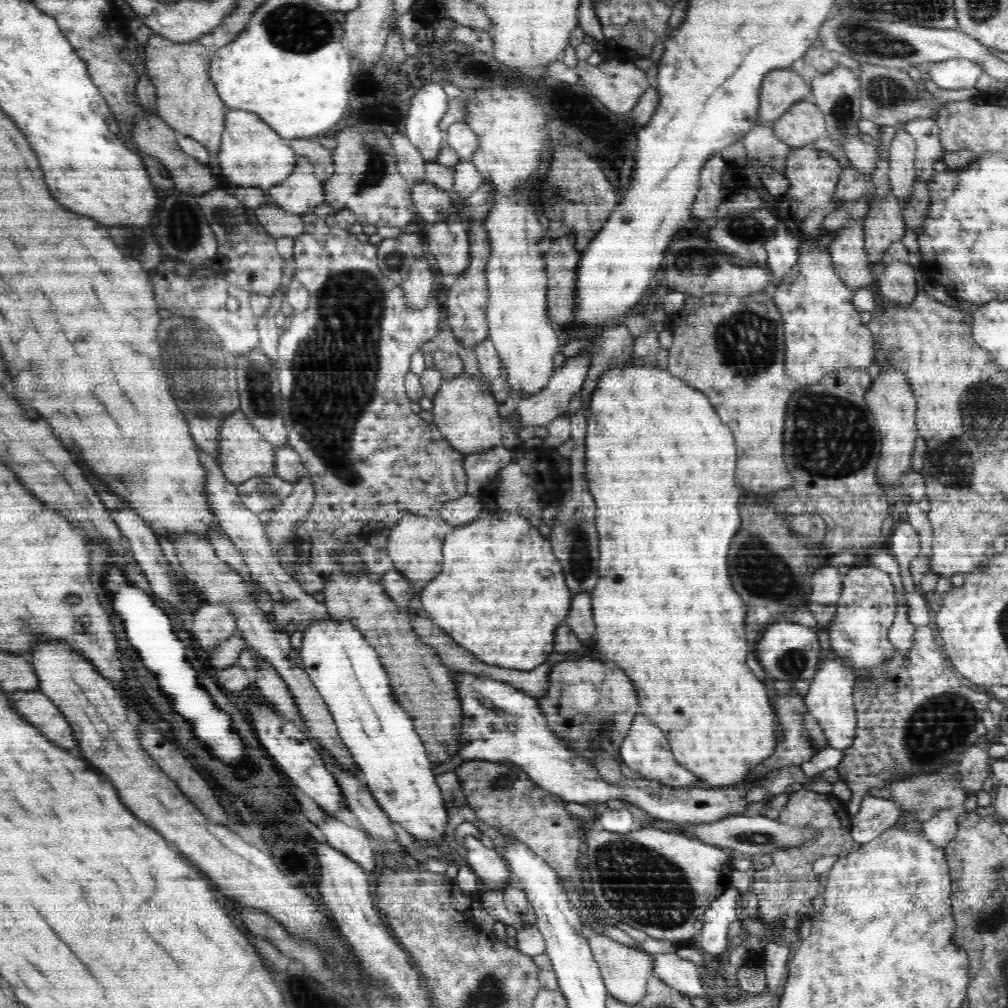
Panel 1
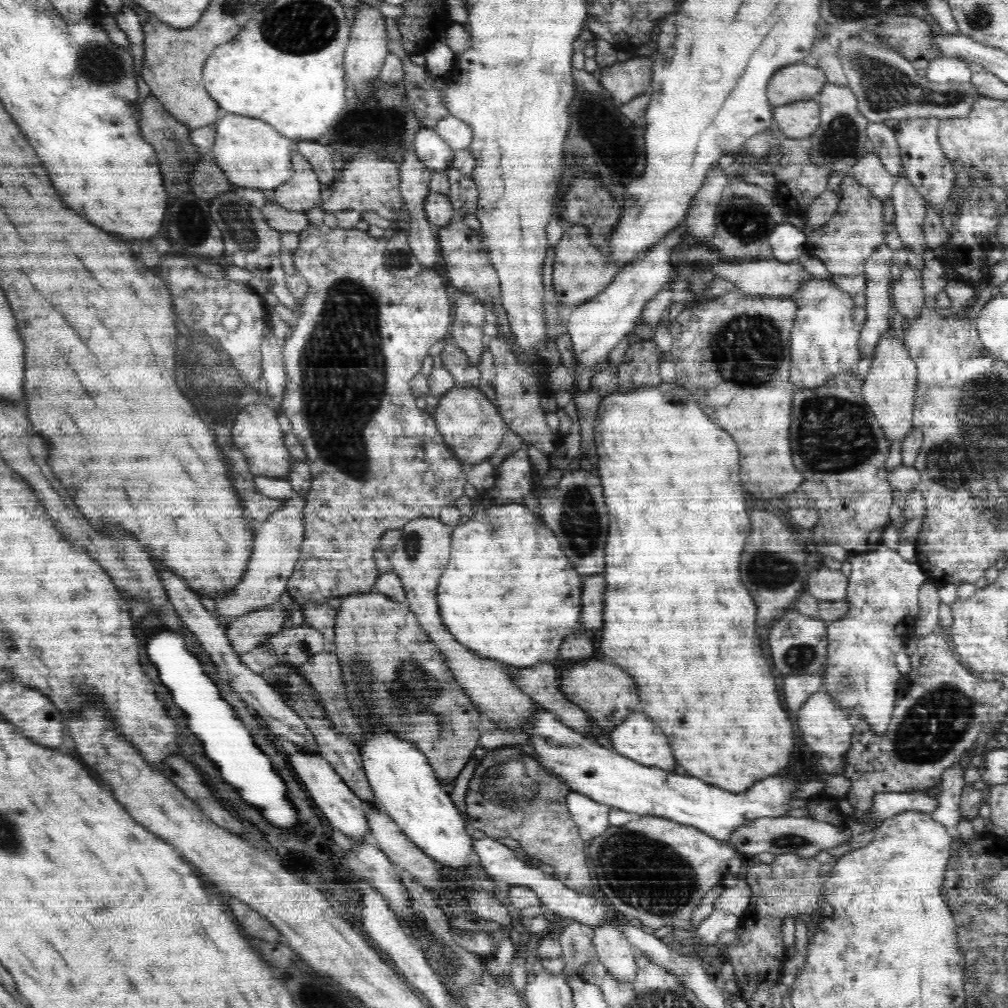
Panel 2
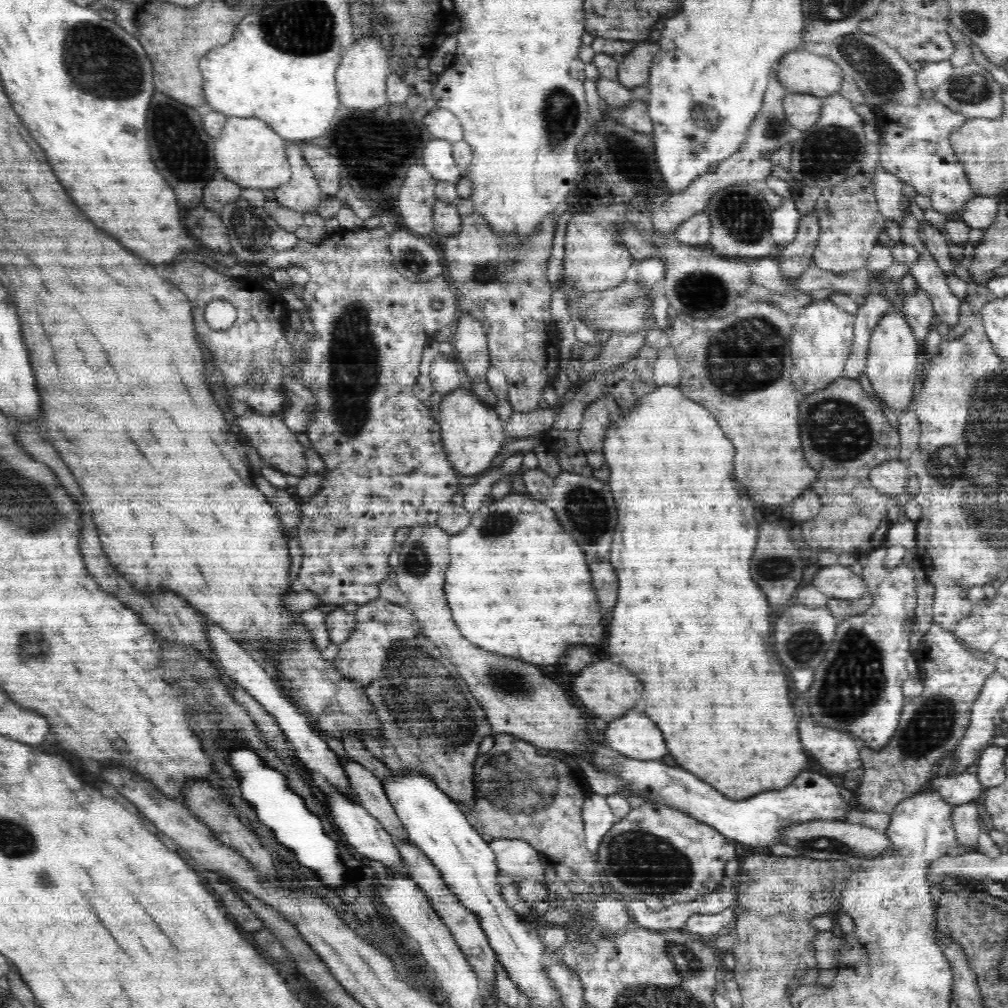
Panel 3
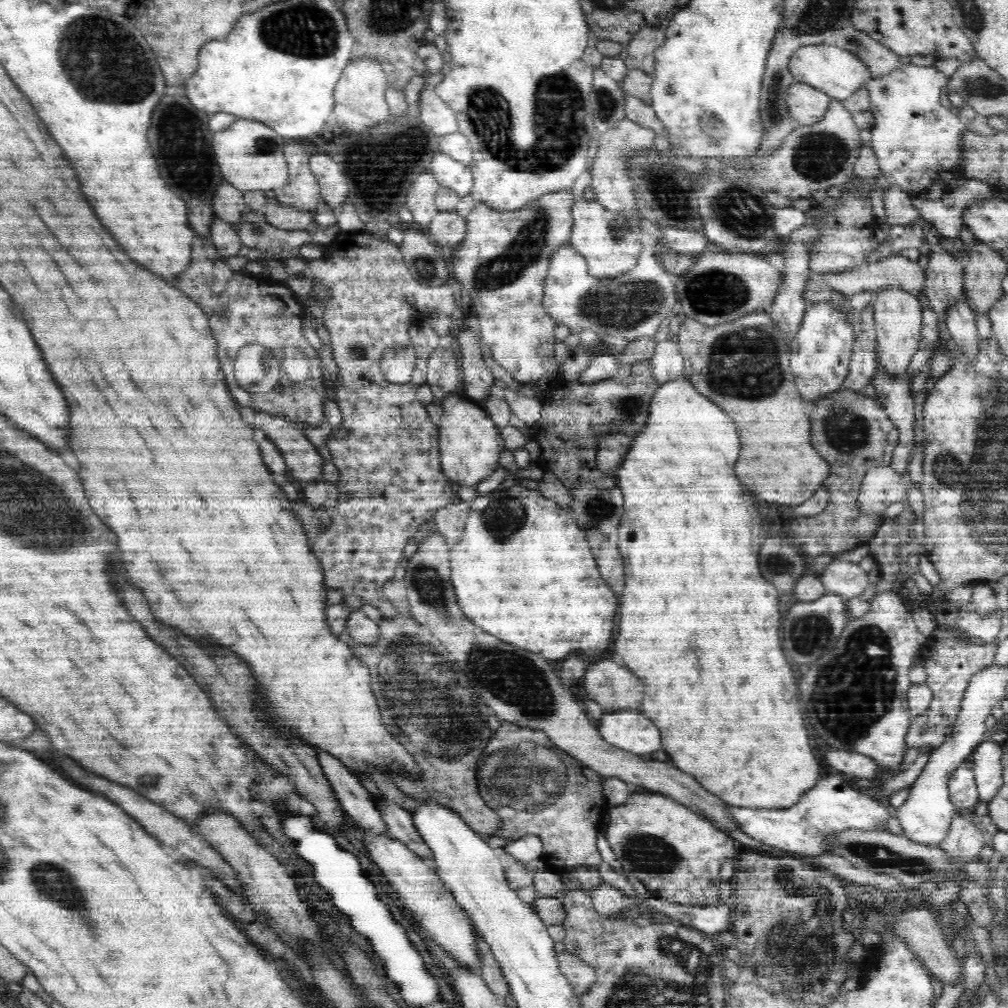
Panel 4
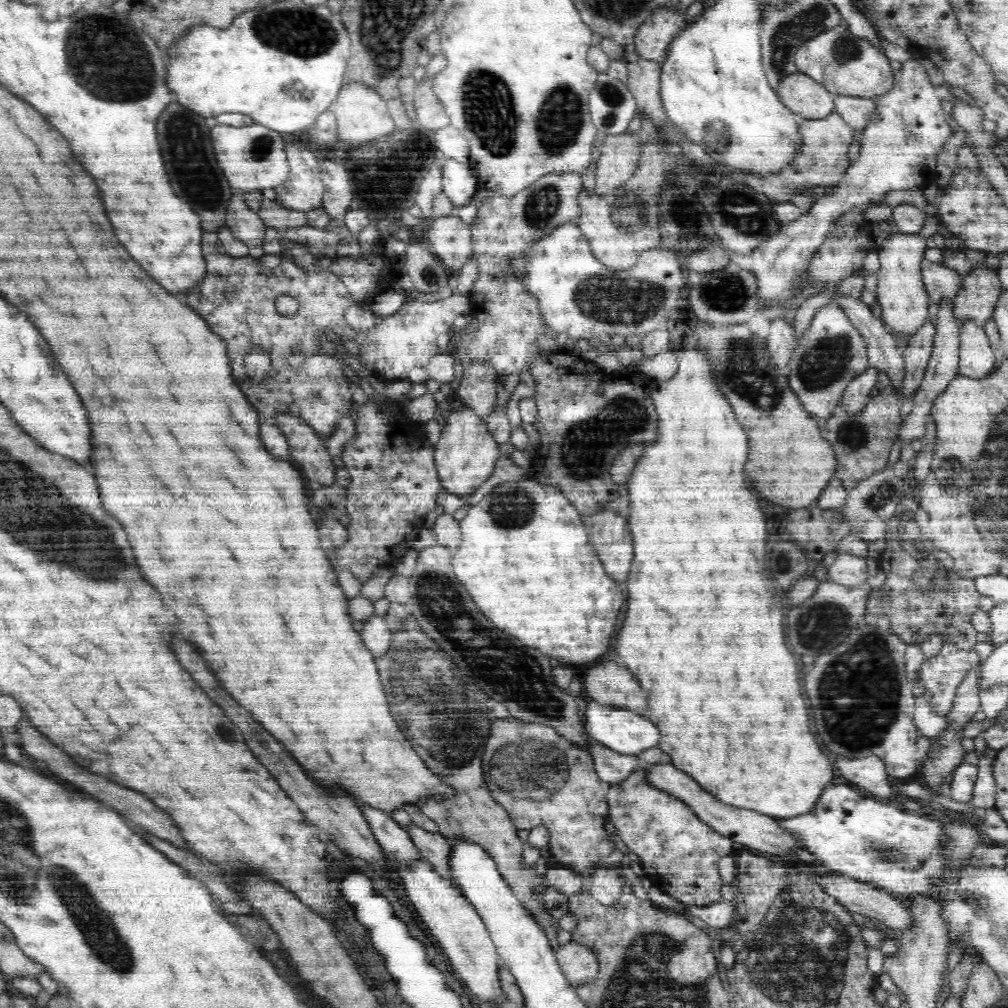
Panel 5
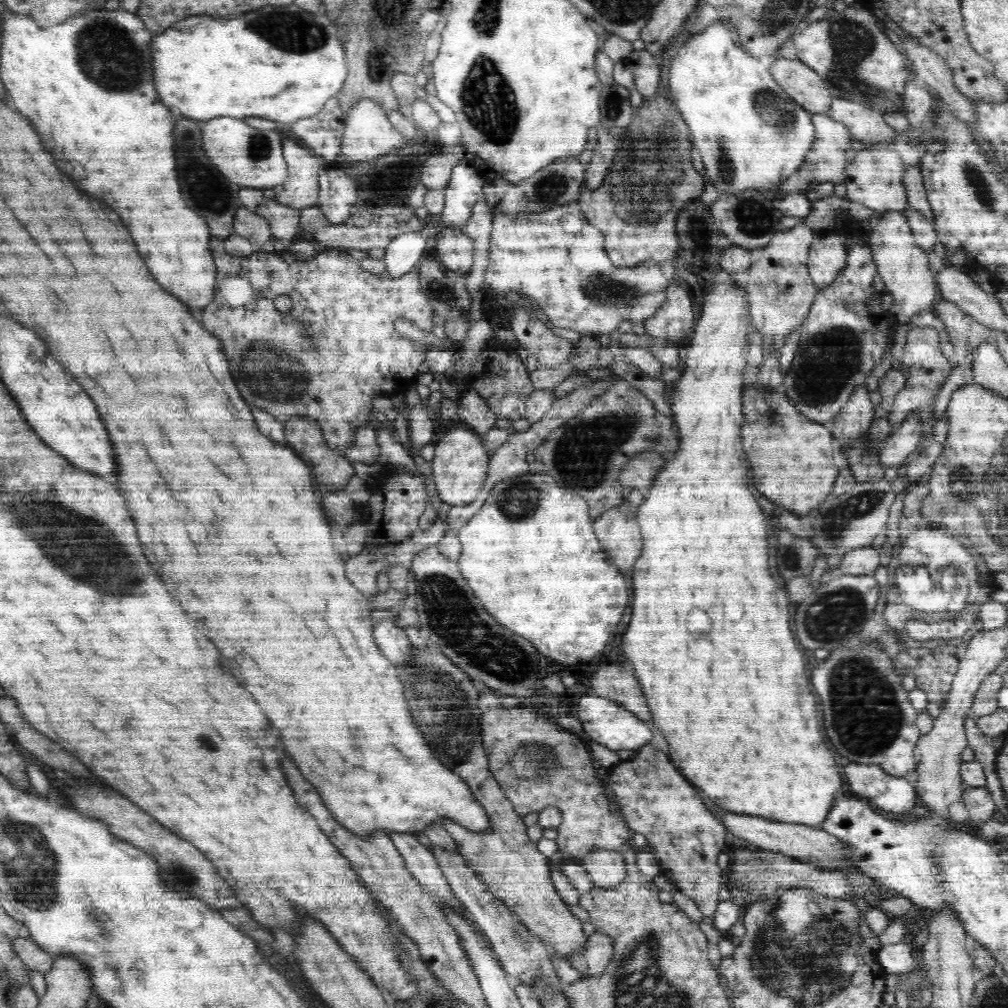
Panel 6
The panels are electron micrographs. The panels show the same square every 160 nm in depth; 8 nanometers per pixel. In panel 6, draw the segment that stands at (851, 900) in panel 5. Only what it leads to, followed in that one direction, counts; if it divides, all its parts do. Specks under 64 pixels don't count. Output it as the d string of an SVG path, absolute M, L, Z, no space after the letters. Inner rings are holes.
M748 844L748 846L752 846L752 847L754 847L754 848L756 848L756 849L754 849L754 850L752 850L752 849L748 849L748 848L746 848L746 847L742 847L742 848L737 848L736 850L735 850L735 853L734 853L734 858L731 860L731 864L732 864L732 868L733 868L733 871L731 872L731 880L729 881L729 886L731 887L731 892L730 892L730 896L732 897L732 901L735 903L735 904L738 904L738 906L740 906L740 918L738 918L738 922L736 922L736 924L734 924L734 930L735 930L735 932L743 932L744 931L744 928L745 928L745 926L744 926L744 923L742 922L742 920L744 920L744 914L746 913L746 908L748 908L748 906L750 905L750 904L752 904L752 902L760 902L760 900L764 900L764 898L768 898L768 896L770 896L770 894L774 894L777 890L780 890L780 889L793 889L793 888L806 888L806 889L812 889L814 892L817 892L818 894L821 894L821 895L824 895L824 896L828 896L828 897L830 897L830 898L839 898L839 897L847 897L847 896L852 896L853 898L855 897L855 898L857 898L858 896L857 895L855 895L855 892L854 892L854 889L853 889L853 887L852 887L852 883L850 883L849 881L848 881L848 879L847 879L847 877L846 876L844 876L844 873L841 873L841 872L830 872L830 871L828 871L828 869L820 869L819 867L815 867L814 865L811 865L810 863L804 863L804 862L802 862L802 861L800 861L800 860L798 860L798 859L796 859L796 858L794 858L794 857L792 857L792 858L790 858L790 856L786 856L785 854L780 854L779 852L774 852L774 851L772 851L772 850L762 850L761 848L757 848L757 846L753 846L753 845L750 845L750 844Z

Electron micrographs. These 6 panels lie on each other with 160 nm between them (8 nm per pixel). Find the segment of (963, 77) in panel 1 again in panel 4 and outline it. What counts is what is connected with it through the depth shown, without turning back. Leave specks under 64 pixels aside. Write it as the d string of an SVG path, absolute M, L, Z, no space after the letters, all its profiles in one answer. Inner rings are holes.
M901 64L898 70L866 84L871 112L875 116L871 147L878 160L879 172L871 180L854 180L846 194L868 195L874 187L884 190L896 186L909 194L924 194L934 184L951 191L961 172L960 132L975 118L967 109L962 113L946 103L944 89L948 77L934 66Z

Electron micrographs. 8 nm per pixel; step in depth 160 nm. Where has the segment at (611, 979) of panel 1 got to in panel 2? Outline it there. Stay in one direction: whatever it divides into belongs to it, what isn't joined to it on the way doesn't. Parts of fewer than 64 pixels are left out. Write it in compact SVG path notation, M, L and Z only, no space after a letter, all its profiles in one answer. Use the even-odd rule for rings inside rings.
M613 922L602 924L594 930L593 945L598 962L605 964L618 981L634 981L636 959L630 941Z

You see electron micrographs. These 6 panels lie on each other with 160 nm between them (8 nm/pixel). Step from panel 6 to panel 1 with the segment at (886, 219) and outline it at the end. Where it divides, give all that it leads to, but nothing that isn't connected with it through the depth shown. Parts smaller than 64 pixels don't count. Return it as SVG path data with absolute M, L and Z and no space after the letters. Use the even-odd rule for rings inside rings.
M894 368L894 370L882 372L880 378L871 385L872 388L868 388L866 392L866 402L875 418L877 436L881 441L876 480L884 485L887 491L890 490L890 486L900 487L904 474L911 471L912 452L918 438L915 422L917 402L913 389L910 388L905 373L901 372L901 369Z

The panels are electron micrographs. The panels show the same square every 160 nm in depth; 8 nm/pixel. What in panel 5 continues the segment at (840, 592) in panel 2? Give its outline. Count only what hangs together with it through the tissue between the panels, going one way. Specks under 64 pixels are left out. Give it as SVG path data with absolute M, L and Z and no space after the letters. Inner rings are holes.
M850 553L838 555L828 568L828 580L842 585L860 585L868 579L866 558Z

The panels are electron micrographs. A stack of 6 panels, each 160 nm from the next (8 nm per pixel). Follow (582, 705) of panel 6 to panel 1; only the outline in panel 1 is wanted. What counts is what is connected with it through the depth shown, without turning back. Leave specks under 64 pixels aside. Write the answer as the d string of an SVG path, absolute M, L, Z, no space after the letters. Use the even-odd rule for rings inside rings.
M636 716L632 720L632 724L622 740L622 746L620 746L621 761L631 768L632 770L639 772L640 775L645 776L646 779L652 781L660 781L664 785L674 786L674 788L690 788L700 782L699 776L686 770L678 761L674 758L673 752L670 746L668 746L667 740L662 740L664 732L658 730L658 727L654 722L650 722L646 716Z

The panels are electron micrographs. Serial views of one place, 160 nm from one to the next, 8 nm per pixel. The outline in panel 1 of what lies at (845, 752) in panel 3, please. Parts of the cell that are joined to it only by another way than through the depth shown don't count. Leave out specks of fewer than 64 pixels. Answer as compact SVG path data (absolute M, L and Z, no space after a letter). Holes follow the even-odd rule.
M829 650L824 662L819 664L813 680L802 686L807 713L811 714L821 726L828 744L838 750L844 751L846 748L850 748L854 736L856 736L857 716L853 703L855 684L855 674L850 670L850 665L846 661L841 662Z

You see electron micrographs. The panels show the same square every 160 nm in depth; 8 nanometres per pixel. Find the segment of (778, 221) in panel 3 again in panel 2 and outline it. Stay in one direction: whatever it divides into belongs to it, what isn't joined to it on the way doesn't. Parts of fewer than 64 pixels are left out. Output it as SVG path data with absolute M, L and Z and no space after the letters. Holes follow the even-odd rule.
M792 223L775 224L768 237L774 259L792 262L810 250L805 233L805 230L798 229Z

